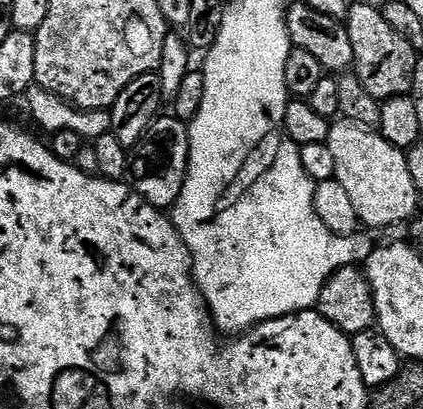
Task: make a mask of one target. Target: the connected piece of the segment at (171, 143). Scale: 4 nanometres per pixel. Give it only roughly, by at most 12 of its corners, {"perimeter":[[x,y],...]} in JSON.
{"perimeter":[[159,116],[129,147],[128,182],[159,208],[184,188],[190,132]]}

